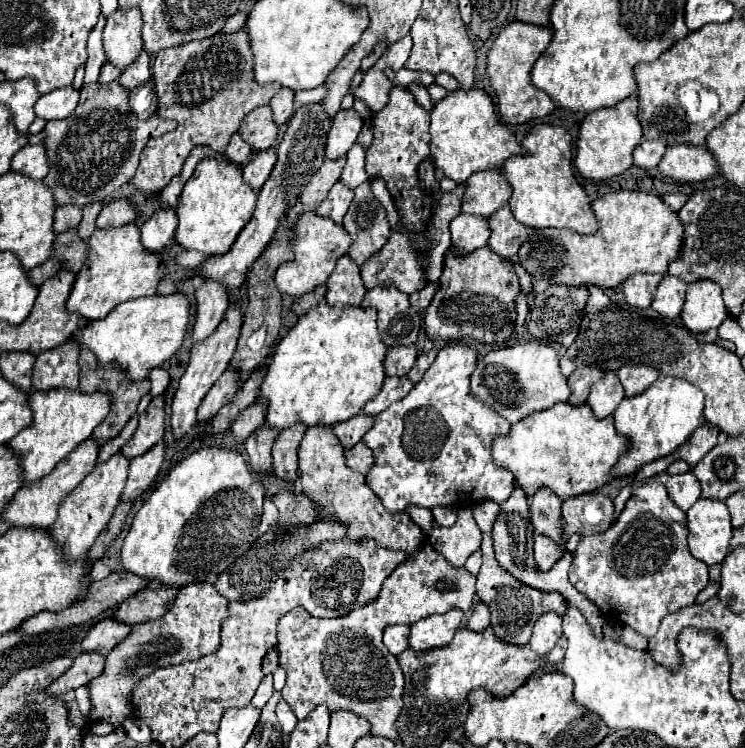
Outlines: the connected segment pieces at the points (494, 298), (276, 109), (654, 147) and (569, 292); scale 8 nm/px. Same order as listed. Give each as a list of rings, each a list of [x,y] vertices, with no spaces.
[[[479,248],[465,258],[445,256],[439,290],[427,308],[425,326],[431,340],[445,342],[481,342],[503,346],[515,330],[515,298],[521,292],[511,260],[505,260],[489,248]]]
[[[281,88],[273,100],[271,100],[271,108],[273,108],[273,118],[277,124],[285,124],[291,114],[293,114],[293,100],[295,100],[295,92],[289,88]]]
[[[643,140],[633,158],[635,158],[635,166],[639,168],[657,168],[657,164],[661,162],[661,156],[665,154],[667,144],[661,140]]]
[[[549,286],[545,292],[535,294],[529,322],[527,322],[529,334],[533,338],[551,340],[551,342],[557,342],[563,346],[571,346],[579,332],[579,322],[583,316],[587,296],[589,296],[589,292],[583,286]]]

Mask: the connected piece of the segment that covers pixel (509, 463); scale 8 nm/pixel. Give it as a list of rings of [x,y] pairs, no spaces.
[[[555,404],[549,410],[535,412],[519,424],[513,424],[509,436],[495,438],[493,458],[499,466],[515,474],[527,496],[547,486],[561,500],[567,500],[569,496],[589,494],[609,484],[615,478],[615,464],[629,448],[631,442],[617,434],[613,416],[599,420],[593,416],[589,404]]]

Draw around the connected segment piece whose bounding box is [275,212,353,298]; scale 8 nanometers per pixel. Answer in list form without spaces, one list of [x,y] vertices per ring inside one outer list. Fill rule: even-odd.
[[[303,212],[297,218],[297,228],[295,228],[297,238],[293,240],[293,250],[295,250],[295,260],[289,264],[281,264],[275,272],[275,284],[279,288],[281,294],[289,294],[289,296],[303,296],[311,290],[315,290],[317,286],[325,284],[329,274],[335,270],[335,264],[341,256],[347,254],[349,246],[351,246],[351,236],[345,232],[345,228],[341,224],[335,224],[329,218],[317,216],[315,212]]]

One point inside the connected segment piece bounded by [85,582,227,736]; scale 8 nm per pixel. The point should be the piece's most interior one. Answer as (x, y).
(190, 630)

